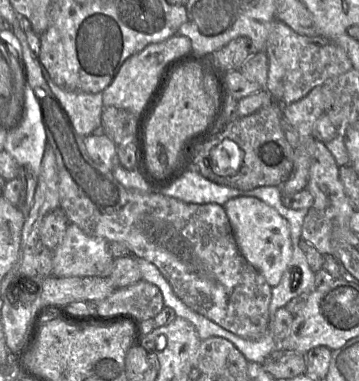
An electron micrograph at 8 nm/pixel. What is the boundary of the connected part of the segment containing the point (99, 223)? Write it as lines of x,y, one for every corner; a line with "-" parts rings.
21,43
21,47
28,72
28,84
40,105
46,141
56,157
60,207
68,223
75,224
89,236
122,243
134,257
144,258
156,265
185,305
227,331
247,340
256,340
263,336
269,329
272,287
241,255
224,208
216,203
185,203
161,192
140,192
122,186
113,177
112,171
99,166
89,157
84,146
84,137
75,132
67,114
52,94
43,77
41,63
32,54
27,43

